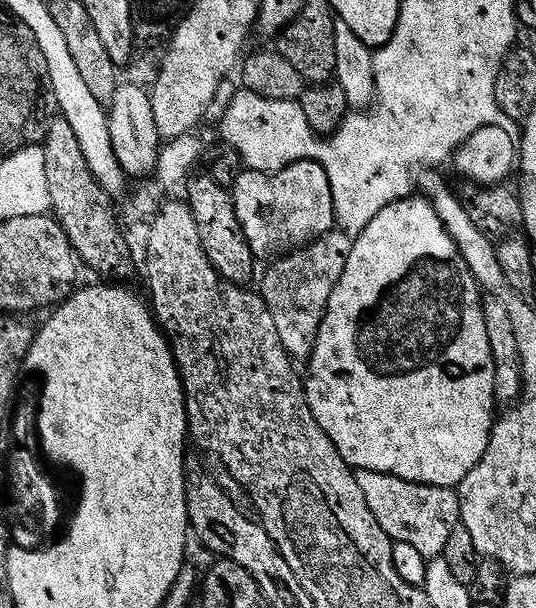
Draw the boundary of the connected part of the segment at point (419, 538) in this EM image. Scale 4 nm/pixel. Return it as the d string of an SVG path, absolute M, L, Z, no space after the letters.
M388 475L367 476L364 493L369 509L378 525L392 539L393 544L405 543L413 547L424 561L443 556L452 534L458 531L460 522L460 497L447 487L420 487L417 483L406 483L391 479Z

